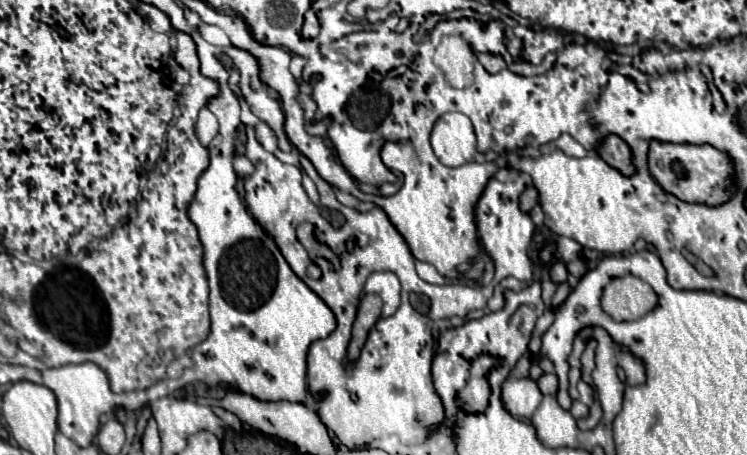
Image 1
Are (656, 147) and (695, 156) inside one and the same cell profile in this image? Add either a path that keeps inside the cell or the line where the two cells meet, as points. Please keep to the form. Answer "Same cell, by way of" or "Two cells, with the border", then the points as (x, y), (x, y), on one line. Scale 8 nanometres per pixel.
Same cell, by way of (684, 155)

